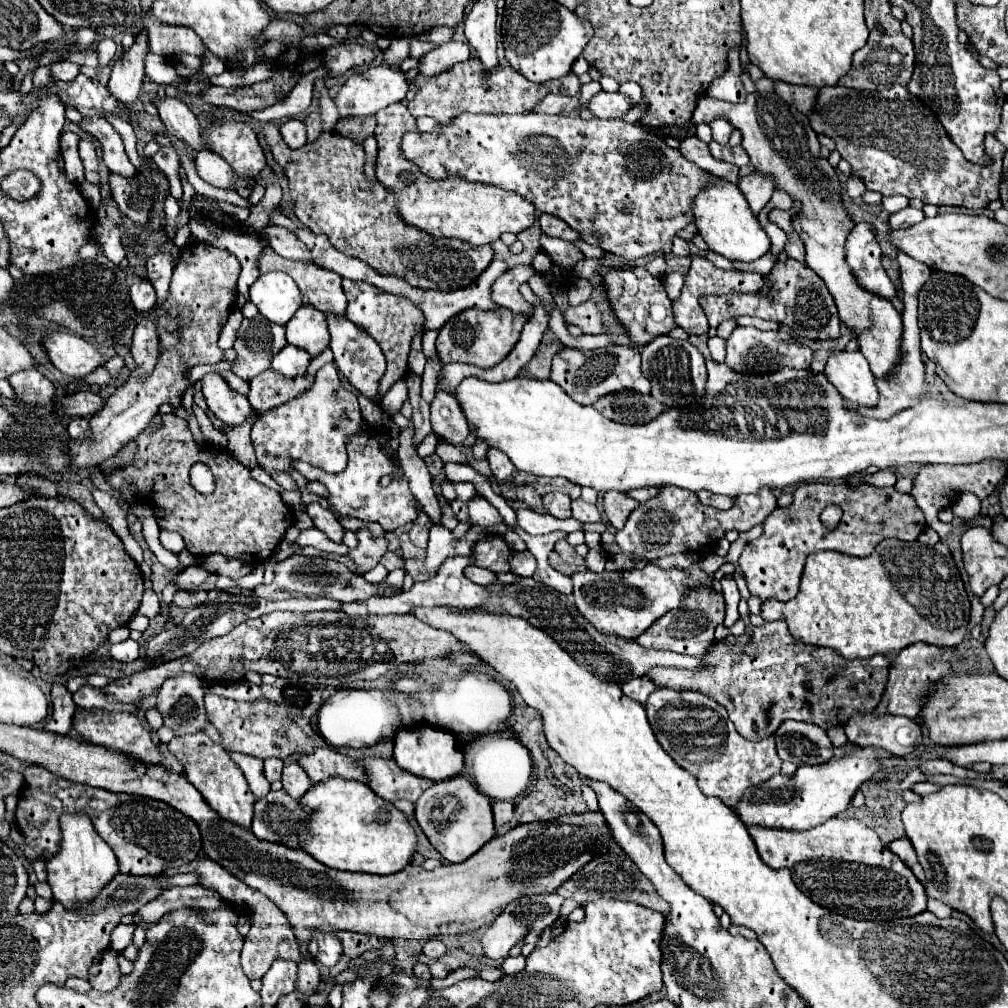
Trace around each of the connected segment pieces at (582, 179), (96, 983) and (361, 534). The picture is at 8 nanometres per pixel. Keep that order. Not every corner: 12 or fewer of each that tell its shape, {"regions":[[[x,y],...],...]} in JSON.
{"regions":[[[461,114],[405,132],[431,180],[517,192],[627,260],[711,178],[637,124]],[[101,952],[89,968],[89,984],[111,992],[121,980],[117,952]],[[357,532],[359,546],[349,552],[357,574],[375,568],[387,552],[385,536]]]}

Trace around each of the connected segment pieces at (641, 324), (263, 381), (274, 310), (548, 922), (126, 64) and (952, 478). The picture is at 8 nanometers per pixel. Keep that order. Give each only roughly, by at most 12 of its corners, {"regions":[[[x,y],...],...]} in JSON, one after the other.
{"regions":[[[645,268],[601,272],[633,348],[669,334],[671,300]],[[269,368],[249,382],[259,414],[309,390],[315,376],[287,378]],[[285,272],[261,274],[249,300],[285,326],[303,296]],[[523,896],[505,908],[481,938],[483,954],[499,960],[529,930],[559,918],[565,898]],[[147,36],[115,62],[109,92],[127,108],[141,92]],[[1007,462],[921,466],[911,496],[927,526],[951,532],[937,512],[963,492],[987,498]]]}

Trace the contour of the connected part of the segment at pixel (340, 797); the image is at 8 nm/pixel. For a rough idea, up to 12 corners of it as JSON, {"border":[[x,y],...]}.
{"border":[[329,778],[299,804],[301,848],[335,870],[395,874],[417,844],[367,784]]}

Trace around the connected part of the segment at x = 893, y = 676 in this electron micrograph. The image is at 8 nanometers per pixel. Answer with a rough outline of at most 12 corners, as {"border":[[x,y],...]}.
{"border":[[903,648],[875,708],[915,720],[925,694],[951,672],[947,648]]}

